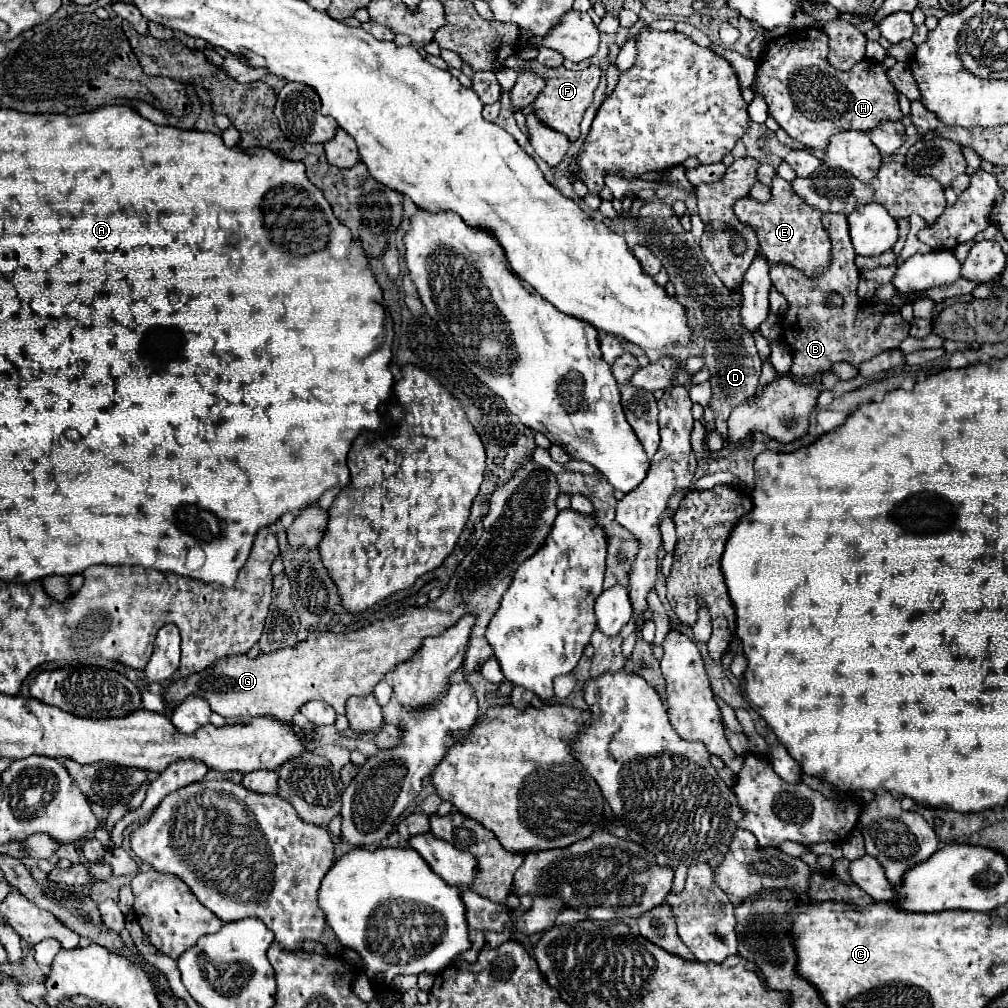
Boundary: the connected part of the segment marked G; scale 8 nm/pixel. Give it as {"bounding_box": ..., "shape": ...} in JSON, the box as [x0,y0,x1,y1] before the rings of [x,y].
{"bounding_box":[165,459,559,721],"shape":[[[533,459],[523,461],[513,477],[491,493],[483,535],[459,563],[441,597],[429,601],[425,607],[399,609],[387,615],[383,621],[345,635],[309,635],[305,641],[297,643],[297,647],[287,647],[255,659],[249,659],[247,655],[225,657],[201,673],[181,677],[171,683],[171,687],[165,691],[167,705],[179,705],[187,695],[201,695],[209,701],[211,709],[225,719],[237,717],[245,721],[251,717],[269,715],[291,721],[301,705],[321,699],[337,713],[345,713],[345,701],[351,695],[369,695],[389,671],[419,651],[425,637],[441,635],[467,613],[475,615],[475,625],[471,629],[461,667],[465,679],[469,679],[471,673],[479,671],[479,665],[493,657],[493,649],[485,639],[487,623],[499,609],[499,601],[511,585],[517,567],[543,547],[559,513],[555,507],[557,497],[557,477],[549,469],[537,467]]]}

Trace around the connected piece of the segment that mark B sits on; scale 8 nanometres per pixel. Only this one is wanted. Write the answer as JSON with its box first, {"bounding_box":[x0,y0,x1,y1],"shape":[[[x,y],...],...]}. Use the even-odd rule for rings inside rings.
{"bounding_box":[773,213,909,377],"shape":[[[826,213],[822,216],[822,223],[831,239],[831,265],[825,273],[815,275],[815,277],[807,277],[797,271],[795,267],[787,265],[787,263],[775,263],[773,265],[773,285],[777,287],[777,291],[787,299],[787,311],[781,317],[781,339],[785,339],[785,343],[791,347],[791,357],[793,357],[793,365],[791,365],[791,375],[795,377],[813,377],[815,373],[825,373],[831,369],[833,363],[837,361],[847,361],[851,365],[861,365],[869,359],[873,359],[875,355],[879,355],[885,349],[897,349],[901,345],[901,341],[905,337],[909,337],[909,323],[901,317],[899,311],[889,311],[889,313],[871,313],[869,305],[871,303],[863,303],[857,297],[857,285],[861,279],[861,273],[855,265],[855,251],[851,245],[851,237],[849,237],[849,225],[847,225],[847,215],[845,213]],[[829,291],[839,291],[843,293],[845,305],[839,309],[827,309],[825,305],[825,295]]]}

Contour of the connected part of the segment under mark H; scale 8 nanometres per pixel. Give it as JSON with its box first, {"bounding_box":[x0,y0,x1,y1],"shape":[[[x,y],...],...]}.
{"bounding_box":[755,27,899,151],"shape":[[[809,27],[785,33],[767,43],[755,77],[757,93],[769,105],[769,115],[797,141],[809,149],[825,151],[829,139],[845,129],[871,131],[883,121],[899,121],[899,91],[887,77],[887,69],[871,59],[855,63],[849,71],[835,69],[829,59],[829,37]]]}

